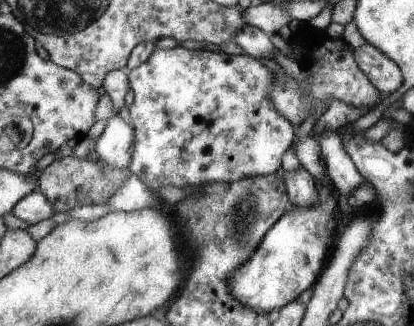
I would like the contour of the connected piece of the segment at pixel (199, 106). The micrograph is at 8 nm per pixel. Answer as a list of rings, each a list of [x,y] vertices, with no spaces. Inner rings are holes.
[[[178,45],[173,49],[154,49],[150,58],[132,69],[127,74],[130,88],[135,93],[134,105],[130,108],[132,128],[134,129],[134,140],[130,164],[127,166],[131,174],[135,174],[146,186],[153,191],[158,191],[162,186],[184,186],[205,185],[213,182],[236,182],[242,177],[255,177],[276,172],[281,167],[282,155],[290,148],[297,129],[289,120],[271,103],[271,89],[275,84],[275,76],[266,65],[260,63],[259,59],[250,55],[229,55],[222,51],[193,51]]]

